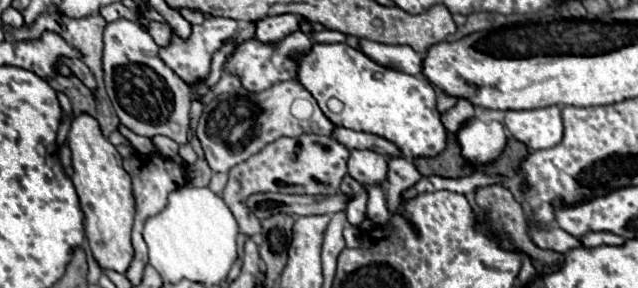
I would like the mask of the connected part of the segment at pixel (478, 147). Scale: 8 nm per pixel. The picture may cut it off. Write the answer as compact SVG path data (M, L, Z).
M471 119L465 123L457 133L461 155L475 163L475 165L487 165L495 161L507 143L505 127L497 121L479 121Z

